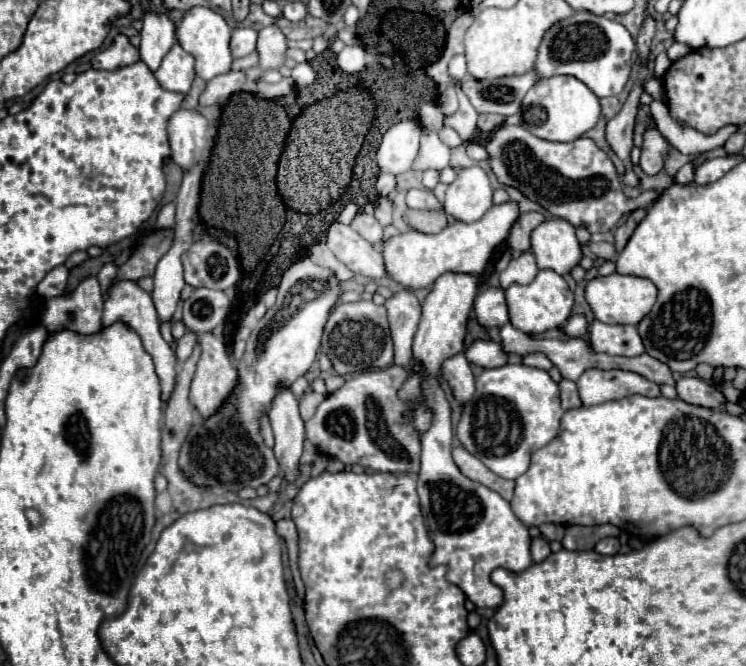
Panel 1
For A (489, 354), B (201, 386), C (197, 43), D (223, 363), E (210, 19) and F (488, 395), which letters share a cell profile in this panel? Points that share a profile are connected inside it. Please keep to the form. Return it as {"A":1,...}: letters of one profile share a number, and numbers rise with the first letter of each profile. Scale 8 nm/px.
{"A":1,"B":2,"C":3,"D":2,"E":3,"F":4}

